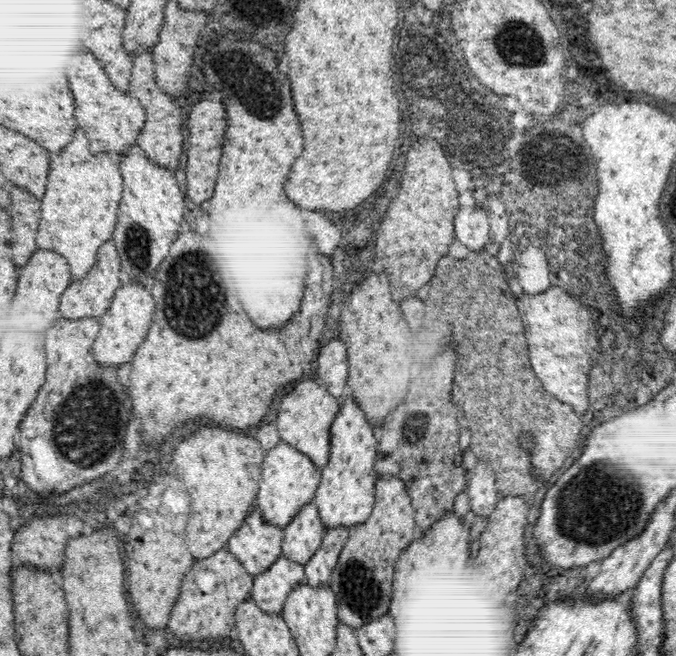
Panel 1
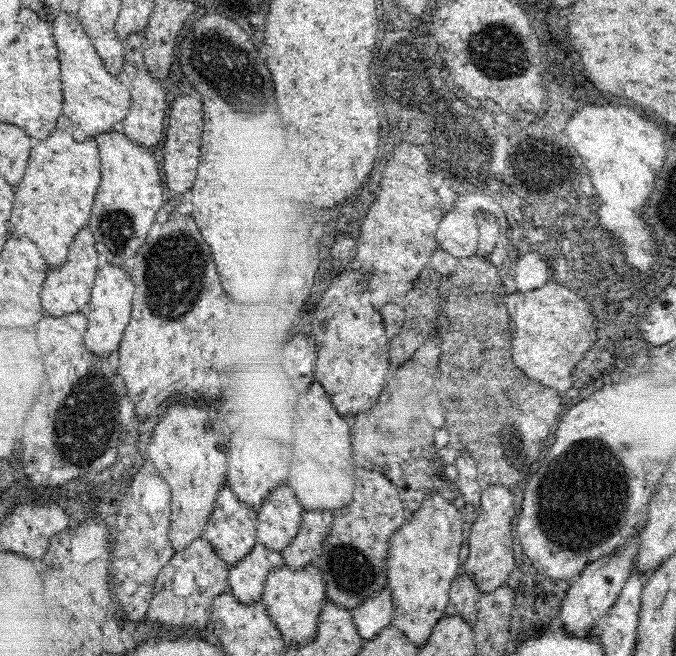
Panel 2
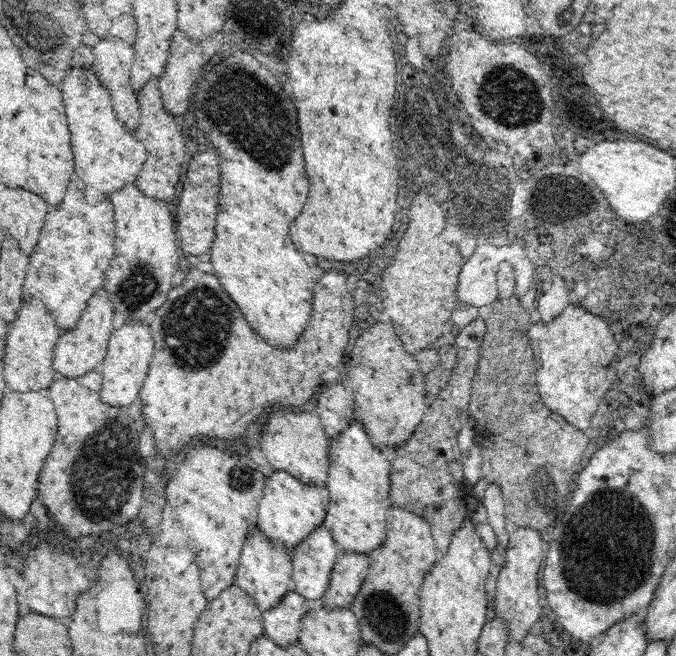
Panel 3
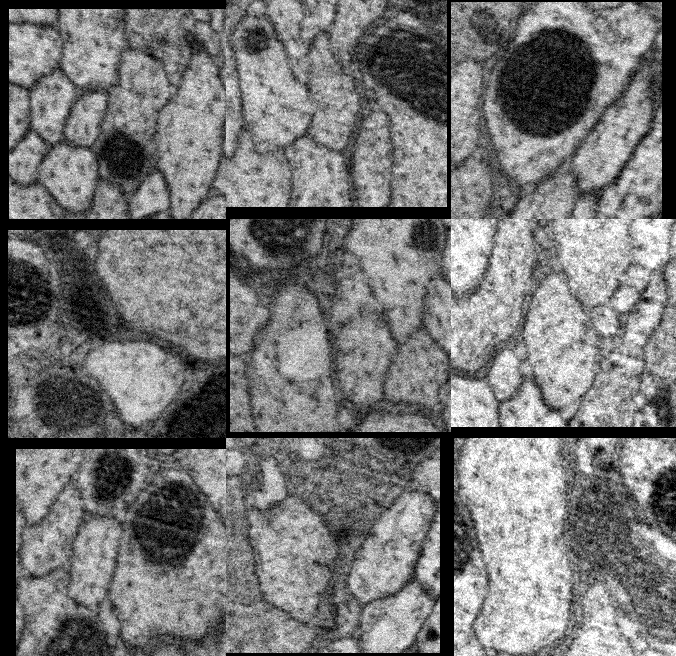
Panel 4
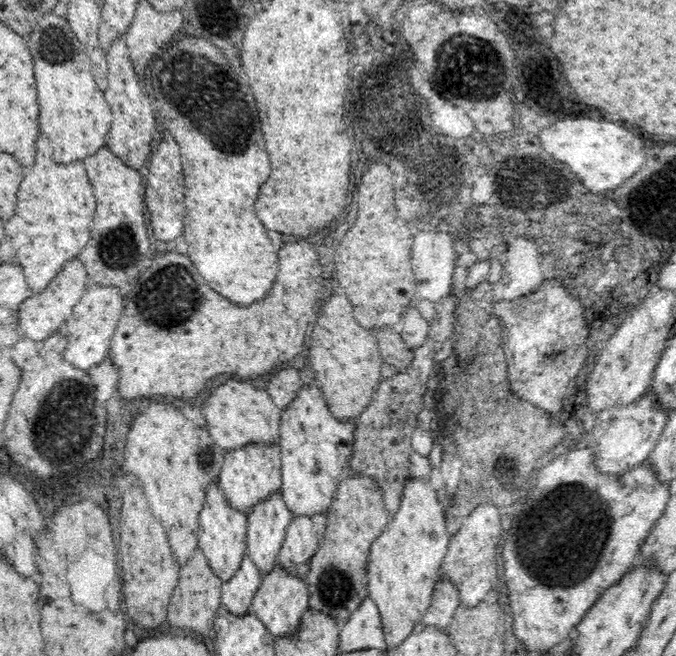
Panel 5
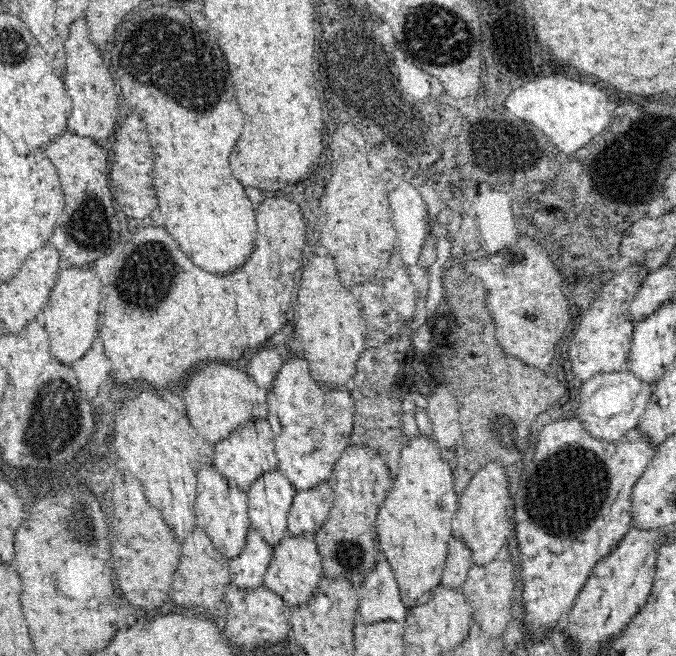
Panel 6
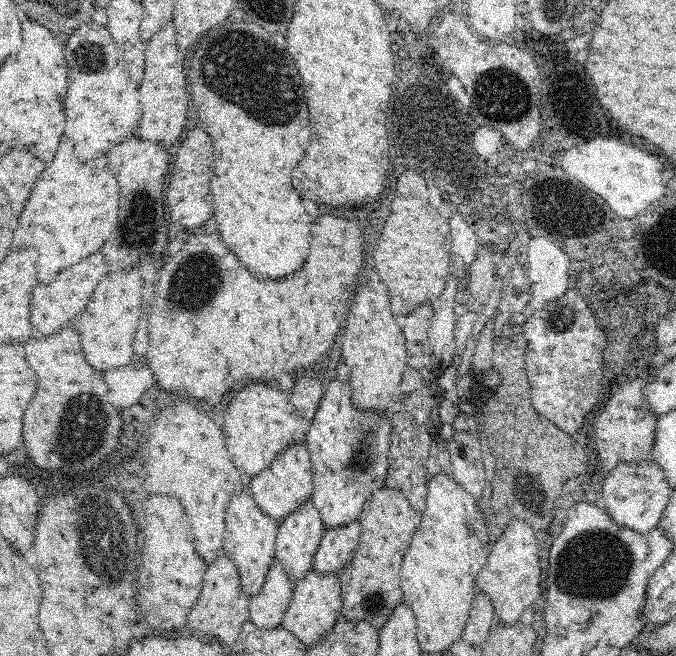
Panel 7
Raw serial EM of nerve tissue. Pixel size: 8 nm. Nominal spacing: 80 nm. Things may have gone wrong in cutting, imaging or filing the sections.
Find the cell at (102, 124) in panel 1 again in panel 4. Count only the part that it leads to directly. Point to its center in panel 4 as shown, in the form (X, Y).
(278, 107)

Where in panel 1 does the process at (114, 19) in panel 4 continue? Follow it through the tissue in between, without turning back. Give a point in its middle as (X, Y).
(347, 489)

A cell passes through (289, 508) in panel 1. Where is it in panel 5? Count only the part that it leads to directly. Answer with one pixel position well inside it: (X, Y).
(246, 475)

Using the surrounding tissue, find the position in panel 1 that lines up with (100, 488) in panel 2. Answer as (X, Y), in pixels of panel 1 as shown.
(109, 484)

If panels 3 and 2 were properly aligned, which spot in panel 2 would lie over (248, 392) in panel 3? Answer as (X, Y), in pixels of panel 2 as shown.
(218, 337)

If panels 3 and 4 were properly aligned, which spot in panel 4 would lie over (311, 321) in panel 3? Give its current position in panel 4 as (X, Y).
(488, 284)

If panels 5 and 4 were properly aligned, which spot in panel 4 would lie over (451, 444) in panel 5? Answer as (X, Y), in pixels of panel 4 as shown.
(672, 419)

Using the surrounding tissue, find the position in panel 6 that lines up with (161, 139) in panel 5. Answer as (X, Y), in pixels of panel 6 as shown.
(127, 121)

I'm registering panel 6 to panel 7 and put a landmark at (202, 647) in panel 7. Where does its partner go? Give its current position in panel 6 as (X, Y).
(186, 609)

